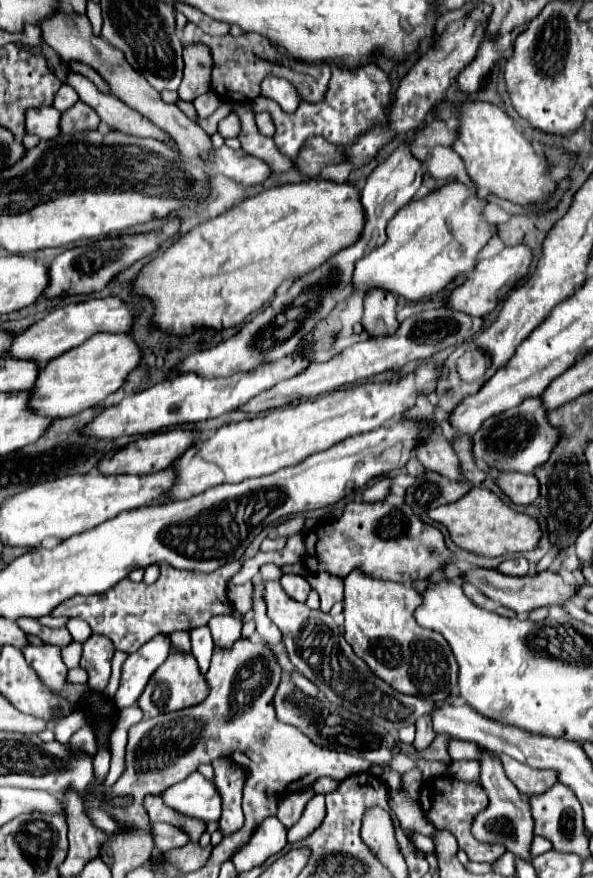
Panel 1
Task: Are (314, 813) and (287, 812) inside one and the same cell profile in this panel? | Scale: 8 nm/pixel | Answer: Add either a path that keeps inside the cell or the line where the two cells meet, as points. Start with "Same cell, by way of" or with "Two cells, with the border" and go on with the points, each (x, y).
Two cells, with the border (288, 828), (292, 828), (300, 820), (308, 801), (317, 794)

